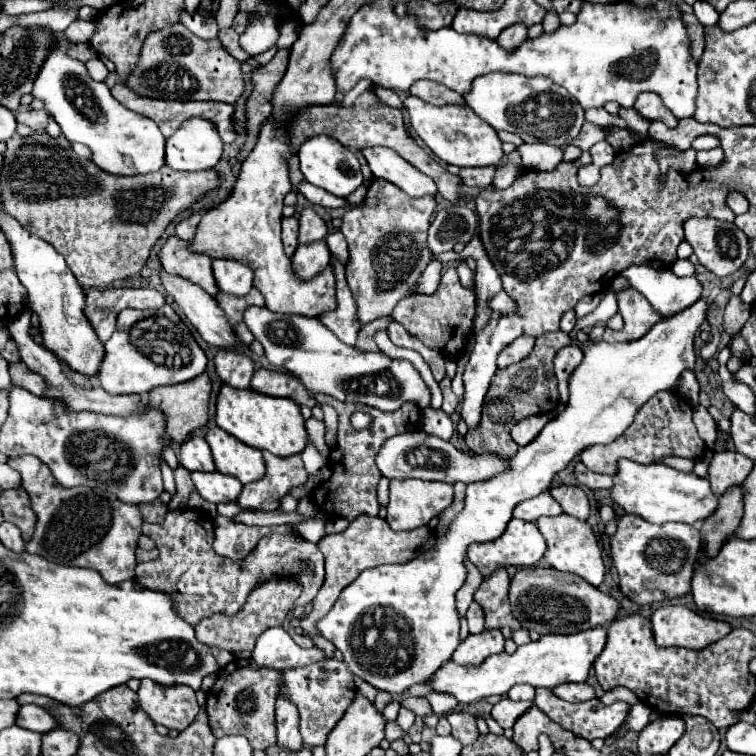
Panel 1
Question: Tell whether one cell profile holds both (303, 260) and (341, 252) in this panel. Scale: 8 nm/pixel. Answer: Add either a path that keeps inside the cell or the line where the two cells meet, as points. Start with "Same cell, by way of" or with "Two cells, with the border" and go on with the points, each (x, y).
Two cells, with the border (324, 240), (326, 242), (326, 245), (330, 248), (331, 255)

